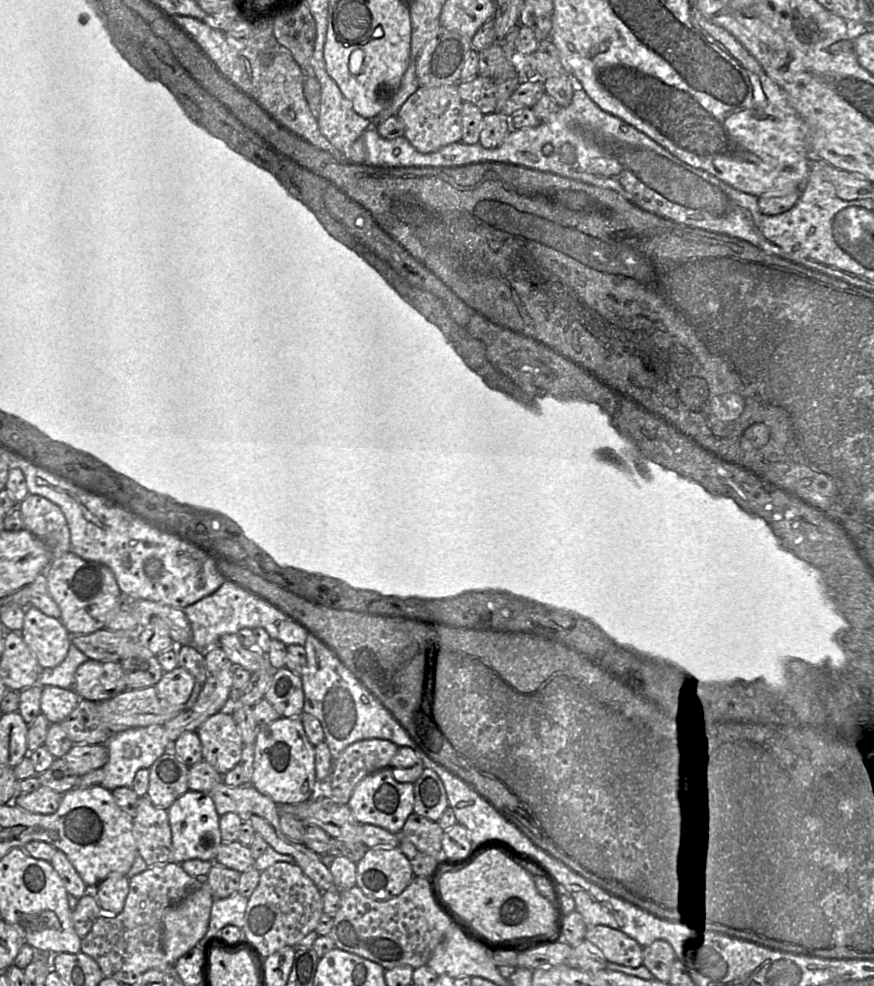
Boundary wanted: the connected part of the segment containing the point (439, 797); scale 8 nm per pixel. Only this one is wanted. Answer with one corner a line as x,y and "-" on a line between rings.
426,768
414,786
413,813
437,822
449,808
446,791
440,777

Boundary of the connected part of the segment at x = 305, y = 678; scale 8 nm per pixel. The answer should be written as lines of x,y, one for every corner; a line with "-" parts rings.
308,634
303,647
306,652
306,665
300,674
304,692
303,713
312,715
321,723
333,764
347,746
361,740
388,740
398,747
418,749
401,723
324,642

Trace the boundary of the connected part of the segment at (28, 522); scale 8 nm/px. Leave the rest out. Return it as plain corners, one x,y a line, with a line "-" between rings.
28,494
17,507
24,529
41,539
53,557
70,552
70,530
62,510
43,496

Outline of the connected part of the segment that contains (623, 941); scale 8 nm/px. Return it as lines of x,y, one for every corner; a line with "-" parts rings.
603,925
590,926
585,939
593,944
607,962
636,968
643,964
643,947
625,933

